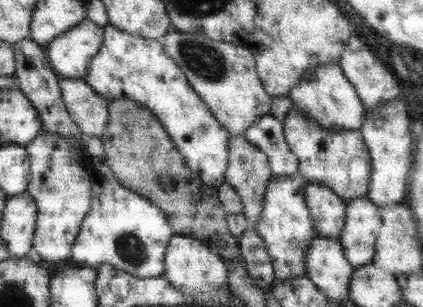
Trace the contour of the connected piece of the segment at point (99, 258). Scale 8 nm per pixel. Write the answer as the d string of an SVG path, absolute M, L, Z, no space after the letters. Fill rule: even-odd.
M104 157L91 171L91 207L80 225L70 258L81 266L109 264L137 277L159 277L164 273L164 255L174 231L153 202L121 185L114 174Z

